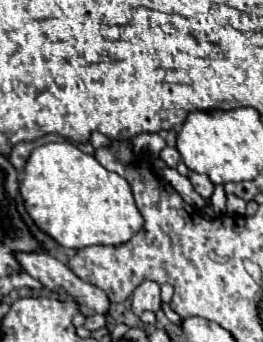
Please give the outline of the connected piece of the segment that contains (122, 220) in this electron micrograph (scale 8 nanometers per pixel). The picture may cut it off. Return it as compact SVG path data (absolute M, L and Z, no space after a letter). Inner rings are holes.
M71 142L43 144L31 152L21 178L21 196L35 224L65 248L79 250L87 246L119 246L143 228L143 216L135 206L129 182L119 174L105 170L91 154L81 152Z

